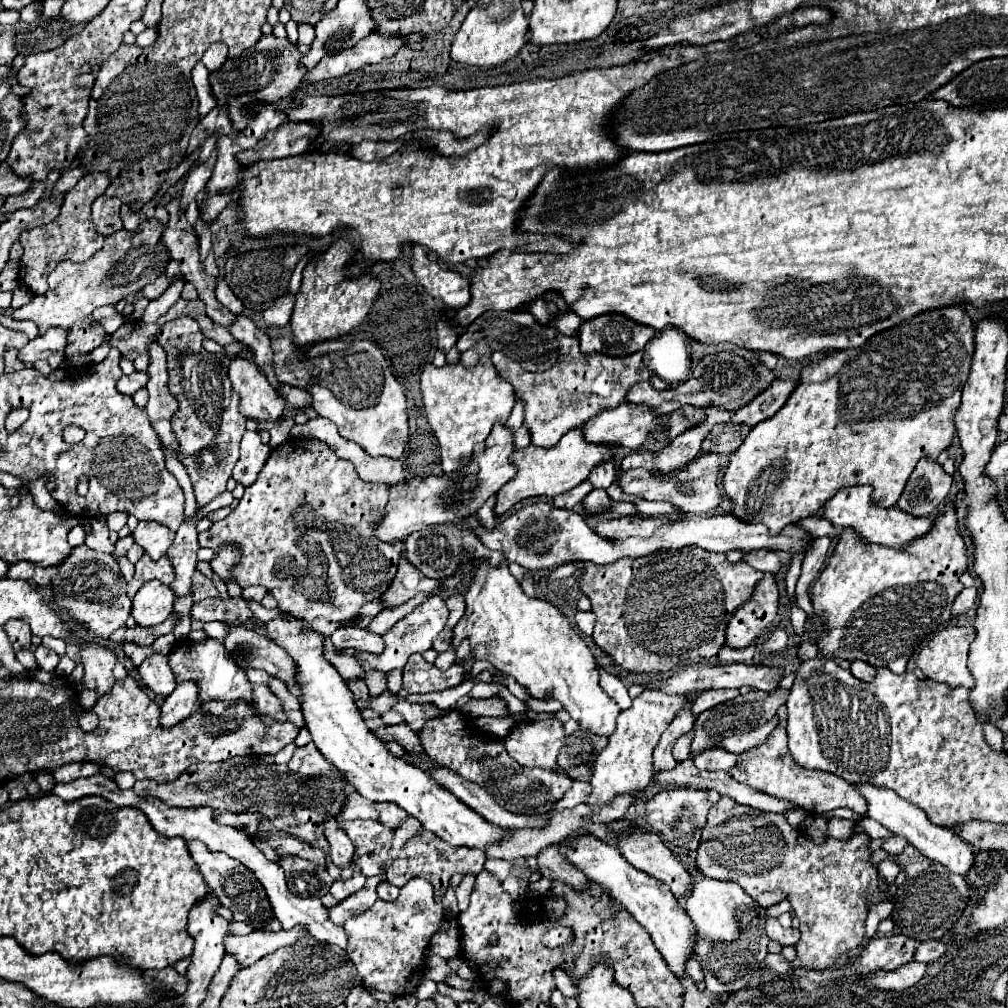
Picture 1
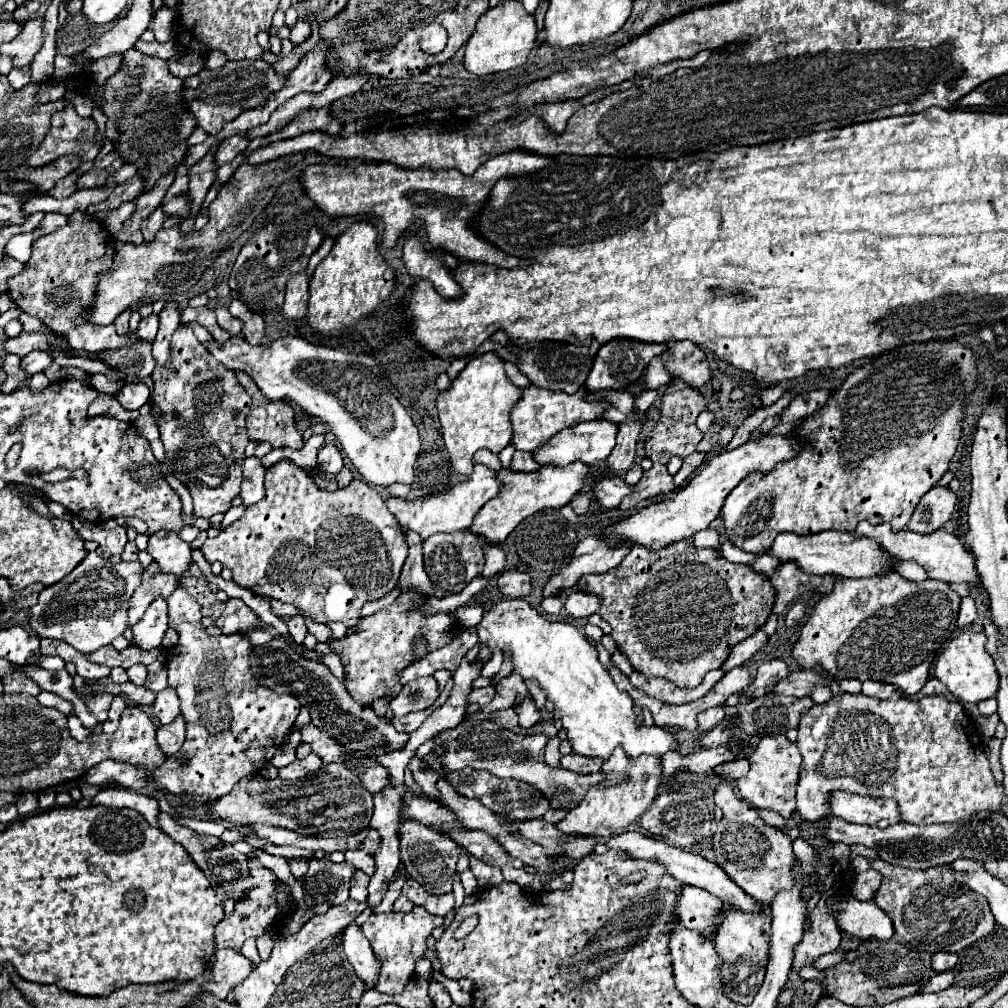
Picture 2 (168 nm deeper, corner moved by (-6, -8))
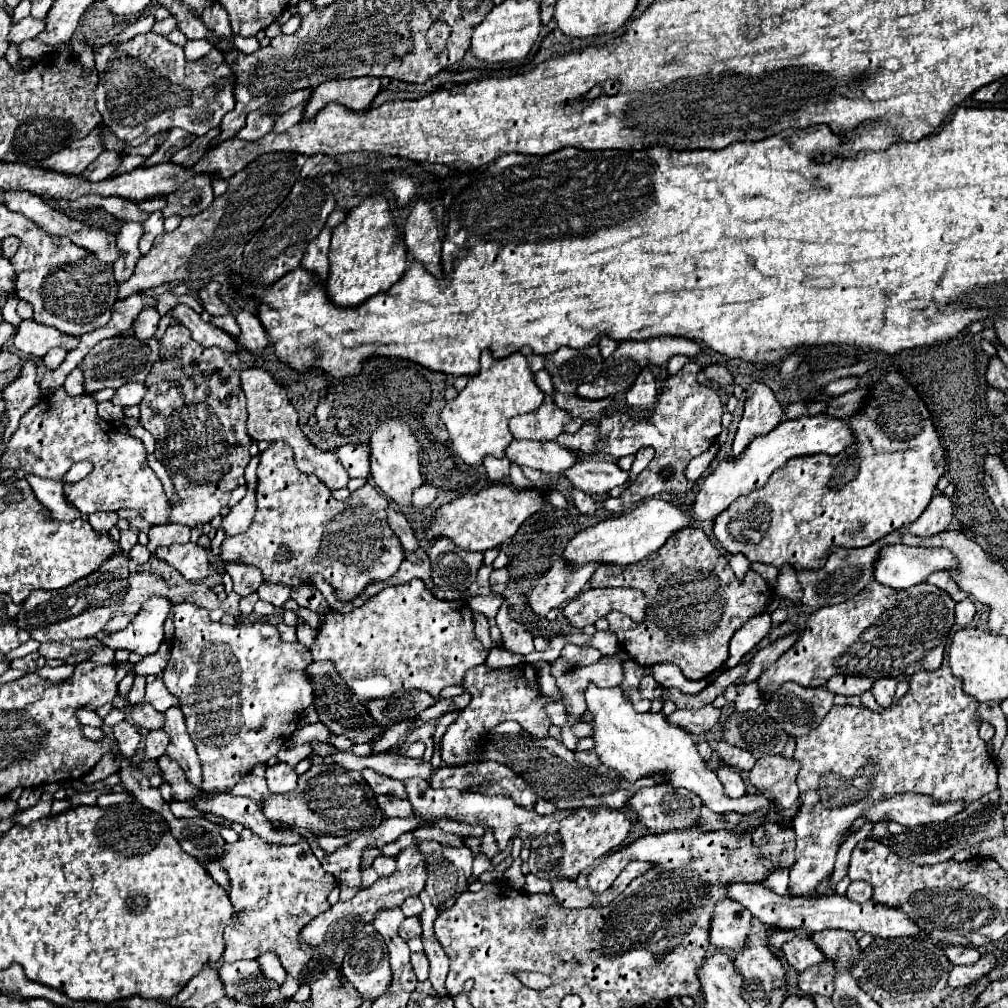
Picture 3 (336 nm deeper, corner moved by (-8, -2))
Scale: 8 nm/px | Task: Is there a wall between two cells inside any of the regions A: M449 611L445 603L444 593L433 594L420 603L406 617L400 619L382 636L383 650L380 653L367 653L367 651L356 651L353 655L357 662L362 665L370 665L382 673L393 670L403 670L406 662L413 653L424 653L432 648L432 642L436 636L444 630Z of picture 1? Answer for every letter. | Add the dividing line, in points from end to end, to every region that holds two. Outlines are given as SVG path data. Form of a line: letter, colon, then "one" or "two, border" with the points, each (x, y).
A: one

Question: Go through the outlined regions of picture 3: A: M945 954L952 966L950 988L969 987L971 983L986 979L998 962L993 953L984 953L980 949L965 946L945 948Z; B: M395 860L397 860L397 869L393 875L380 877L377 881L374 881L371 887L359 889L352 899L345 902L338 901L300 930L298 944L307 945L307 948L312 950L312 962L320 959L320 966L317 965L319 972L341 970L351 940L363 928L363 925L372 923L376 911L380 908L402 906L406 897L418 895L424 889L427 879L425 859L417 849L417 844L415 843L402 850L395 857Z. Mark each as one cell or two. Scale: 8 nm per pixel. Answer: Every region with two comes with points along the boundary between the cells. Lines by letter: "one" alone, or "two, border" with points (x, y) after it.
A: two, border (982, 952), (980, 958), (975, 962), (971, 964), (958, 964), (952, 967)
B: one

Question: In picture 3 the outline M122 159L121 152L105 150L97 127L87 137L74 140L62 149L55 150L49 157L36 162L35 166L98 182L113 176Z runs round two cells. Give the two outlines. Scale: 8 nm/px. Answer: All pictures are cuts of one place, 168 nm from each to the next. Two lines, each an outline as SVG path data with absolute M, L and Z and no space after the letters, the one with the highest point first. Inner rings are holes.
M97 127L87 137L74 140L62 149L55 150L49 157L36 162L35 166L67 176L77 176L104 151L105 147L99 138Z
M105 150L77 176L82 178L82 180L91 182L102 181L113 176L114 171L119 169L122 159L121 152Z

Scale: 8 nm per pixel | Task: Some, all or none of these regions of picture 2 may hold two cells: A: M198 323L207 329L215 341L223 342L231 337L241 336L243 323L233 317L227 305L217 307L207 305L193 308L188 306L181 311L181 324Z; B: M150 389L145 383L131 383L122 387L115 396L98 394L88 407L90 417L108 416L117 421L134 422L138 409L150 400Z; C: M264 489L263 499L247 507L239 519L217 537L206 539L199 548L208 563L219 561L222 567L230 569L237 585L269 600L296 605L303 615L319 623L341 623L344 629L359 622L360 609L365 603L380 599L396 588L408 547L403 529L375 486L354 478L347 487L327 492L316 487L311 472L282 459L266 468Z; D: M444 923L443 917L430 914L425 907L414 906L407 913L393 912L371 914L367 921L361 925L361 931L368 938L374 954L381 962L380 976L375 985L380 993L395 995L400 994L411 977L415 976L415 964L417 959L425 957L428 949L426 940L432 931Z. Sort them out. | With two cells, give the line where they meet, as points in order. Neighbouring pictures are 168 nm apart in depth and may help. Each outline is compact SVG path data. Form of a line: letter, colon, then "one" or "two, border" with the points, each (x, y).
A: two, border (213, 307), (212, 310), (216, 321), (231, 336)
B: two, border (115, 396), (114, 398), (124, 408), (137, 410)
C: one
D: one

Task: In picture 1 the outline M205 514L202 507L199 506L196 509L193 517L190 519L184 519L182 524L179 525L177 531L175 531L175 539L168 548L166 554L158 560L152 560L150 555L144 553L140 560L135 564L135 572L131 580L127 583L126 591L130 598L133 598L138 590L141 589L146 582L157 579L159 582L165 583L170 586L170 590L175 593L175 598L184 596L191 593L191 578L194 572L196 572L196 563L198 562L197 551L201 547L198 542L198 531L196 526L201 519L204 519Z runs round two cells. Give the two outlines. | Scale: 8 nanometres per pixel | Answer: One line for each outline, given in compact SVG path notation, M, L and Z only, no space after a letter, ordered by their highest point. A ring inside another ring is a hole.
M199 506L193 517L184 519L175 531L175 539L165 554L170 559L175 572L174 581L170 584L170 590L175 593L175 598L191 593L191 578L197 571L198 558L196 555L201 547L196 526L204 517L202 507Z
M144 553L141 559L135 564L133 577L126 587L130 598L133 598L146 582L153 581L153 579L157 579L159 582L170 586L172 581L174 581L175 572L167 555L164 554L158 560L152 560L150 555Z

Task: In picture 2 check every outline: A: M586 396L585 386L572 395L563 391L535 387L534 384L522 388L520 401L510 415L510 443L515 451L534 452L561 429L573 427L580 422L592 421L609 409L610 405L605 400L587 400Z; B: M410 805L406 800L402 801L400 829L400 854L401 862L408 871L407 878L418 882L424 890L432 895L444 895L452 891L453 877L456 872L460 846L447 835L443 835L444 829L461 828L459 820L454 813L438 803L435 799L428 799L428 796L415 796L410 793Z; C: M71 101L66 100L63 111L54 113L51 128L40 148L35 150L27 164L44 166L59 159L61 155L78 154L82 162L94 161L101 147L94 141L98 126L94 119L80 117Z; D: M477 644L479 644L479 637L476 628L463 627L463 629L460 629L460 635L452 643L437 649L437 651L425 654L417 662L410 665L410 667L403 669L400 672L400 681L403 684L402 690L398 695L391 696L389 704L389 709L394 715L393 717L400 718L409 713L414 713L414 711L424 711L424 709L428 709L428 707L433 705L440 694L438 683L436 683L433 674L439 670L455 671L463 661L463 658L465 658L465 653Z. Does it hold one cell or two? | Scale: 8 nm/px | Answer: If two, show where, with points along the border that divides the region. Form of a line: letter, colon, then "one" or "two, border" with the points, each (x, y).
A: one
B: two, border (404, 819), (416, 820), (441, 831)
C: one
D: two, border (432, 676), (418, 676), (403, 684)

